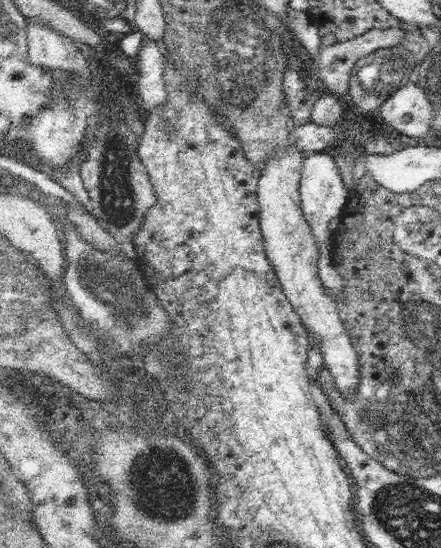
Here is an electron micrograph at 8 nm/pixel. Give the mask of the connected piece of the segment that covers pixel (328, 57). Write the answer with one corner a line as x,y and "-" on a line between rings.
387,27
386,29
371,29
372,31
358,35
355,39
346,40
342,42
335,42
332,45
321,45
320,56
318,60
309,61
307,57
307,68
306,71
311,75
320,88
324,91
330,91
340,99
348,100
349,93
349,79
350,71
352,71
353,65
360,59
377,49
389,48
397,46
398,44
403,45
405,42
405,31
400,27

